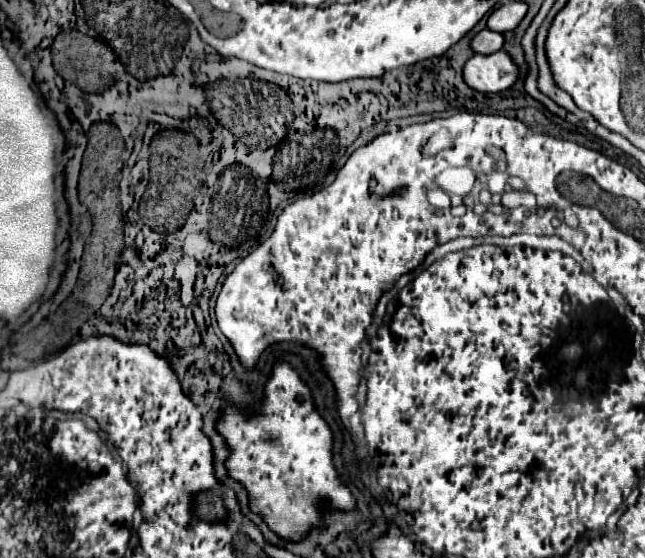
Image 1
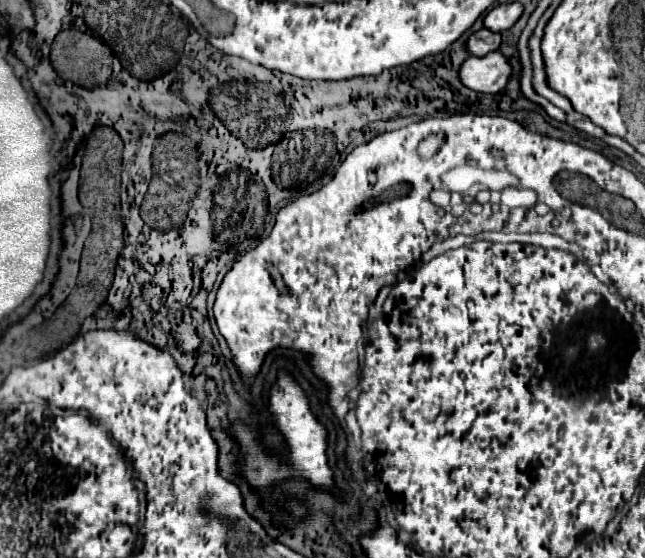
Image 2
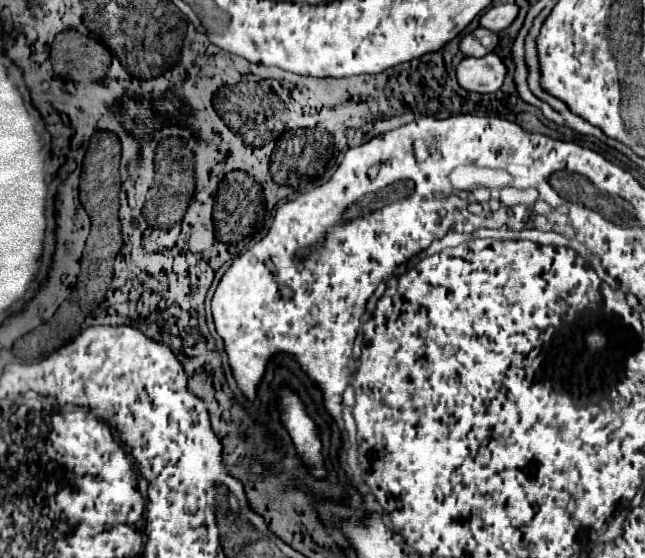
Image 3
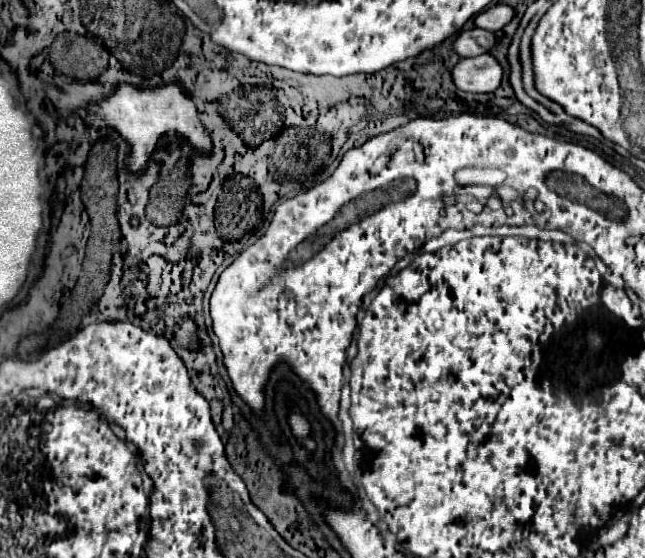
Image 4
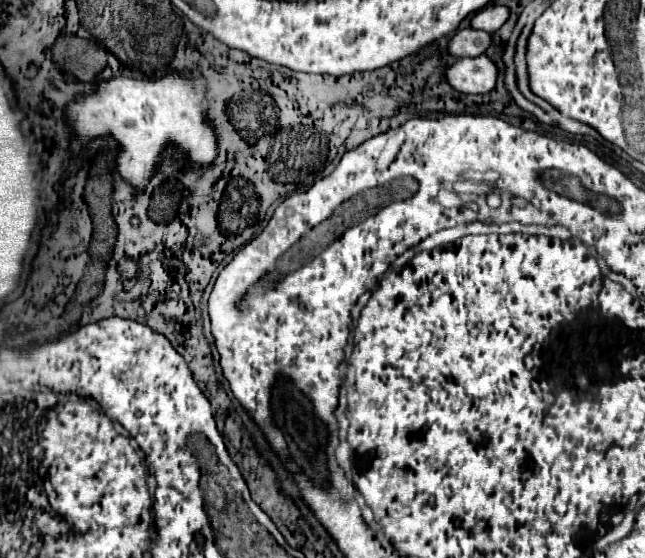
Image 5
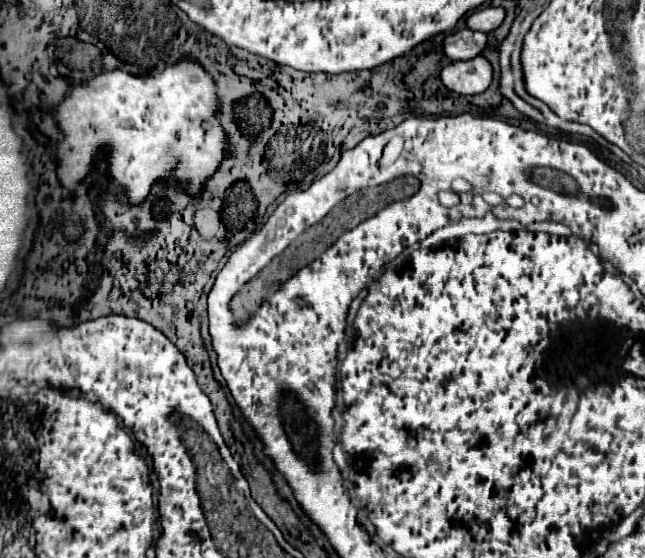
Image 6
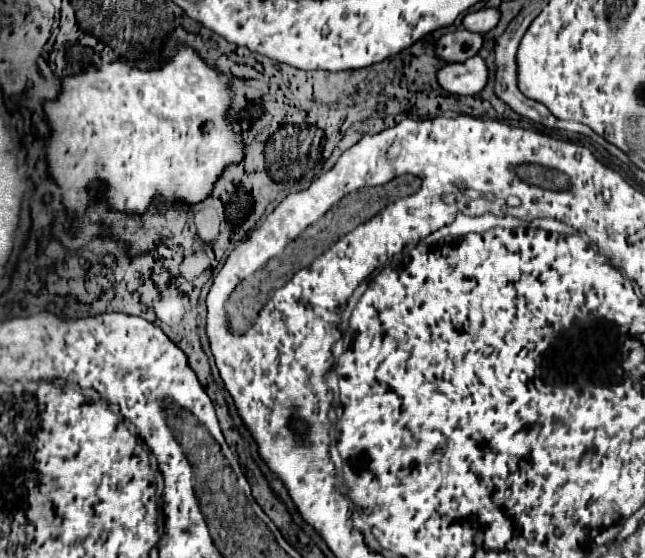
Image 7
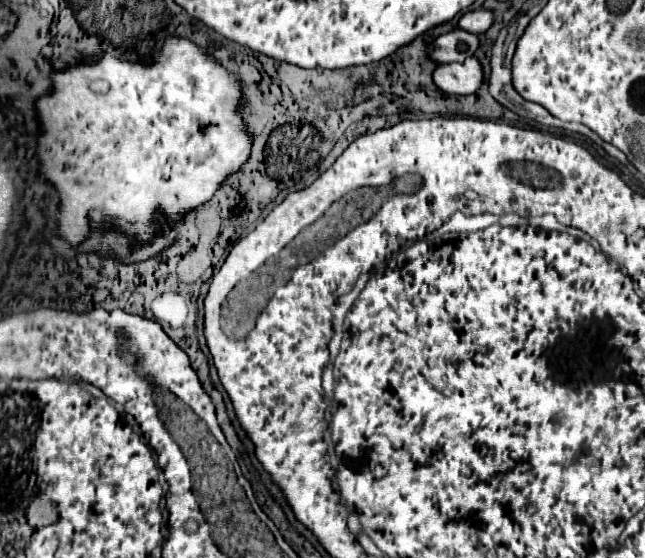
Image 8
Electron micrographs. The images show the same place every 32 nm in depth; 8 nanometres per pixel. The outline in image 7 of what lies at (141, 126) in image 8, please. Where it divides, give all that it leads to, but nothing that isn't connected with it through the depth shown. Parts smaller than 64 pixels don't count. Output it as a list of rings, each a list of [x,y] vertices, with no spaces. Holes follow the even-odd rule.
[[[184,46],[160,70],[140,72],[124,68],[124,64],[108,64],[98,72],[66,78],[60,98],[46,104],[52,126],[48,164],[58,186],[64,190],[64,202],[74,210],[82,210],[90,180],[104,180],[110,188],[108,202],[122,212],[144,212],[156,194],[162,194],[168,202],[184,200],[196,204],[204,200],[224,166],[242,160],[242,142],[224,116],[226,108],[226,80],[204,64],[194,50]]]

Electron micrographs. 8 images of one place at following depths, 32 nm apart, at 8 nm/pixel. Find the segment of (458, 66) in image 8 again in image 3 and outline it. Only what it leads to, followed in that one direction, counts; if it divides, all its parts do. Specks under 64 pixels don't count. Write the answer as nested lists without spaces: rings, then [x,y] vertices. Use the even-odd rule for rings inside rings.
[[[490,52],[482,58],[464,58],[456,68],[458,84],[480,94],[498,92],[504,84],[506,72],[506,64],[496,52]]]

